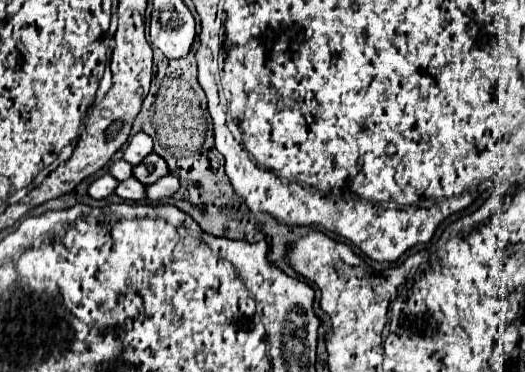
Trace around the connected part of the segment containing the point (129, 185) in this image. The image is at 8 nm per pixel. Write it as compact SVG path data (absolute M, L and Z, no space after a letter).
M130 177L126 181L122 181L116 191L116 195L120 195L122 199L130 199L130 201L140 201L146 199L146 185L142 185L136 177Z

